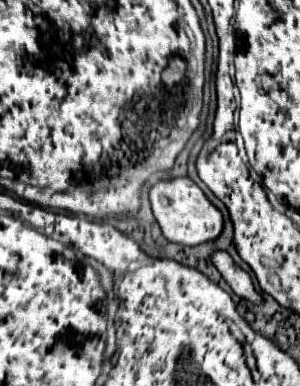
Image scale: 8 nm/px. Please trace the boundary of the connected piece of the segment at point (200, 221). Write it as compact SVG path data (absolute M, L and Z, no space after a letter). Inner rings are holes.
M187 176L155 182L149 188L149 202L153 208L153 216L161 226L163 236L171 242L179 242L185 246L197 246L201 242L215 240L223 230L221 212L207 200L203 190Z

